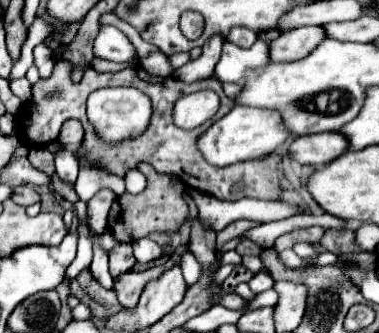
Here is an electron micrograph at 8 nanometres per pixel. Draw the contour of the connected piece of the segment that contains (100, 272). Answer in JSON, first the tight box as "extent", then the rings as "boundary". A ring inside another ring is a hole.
{"extent":[91,241,113,289],"boundary":[[[99,241],[93,243],[93,263],[91,263],[91,273],[93,277],[105,287],[105,289],[113,289],[113,277],[109,273],[109,259],[107,259],[107,251],[103,251],[103,247],[99,247]]]}

